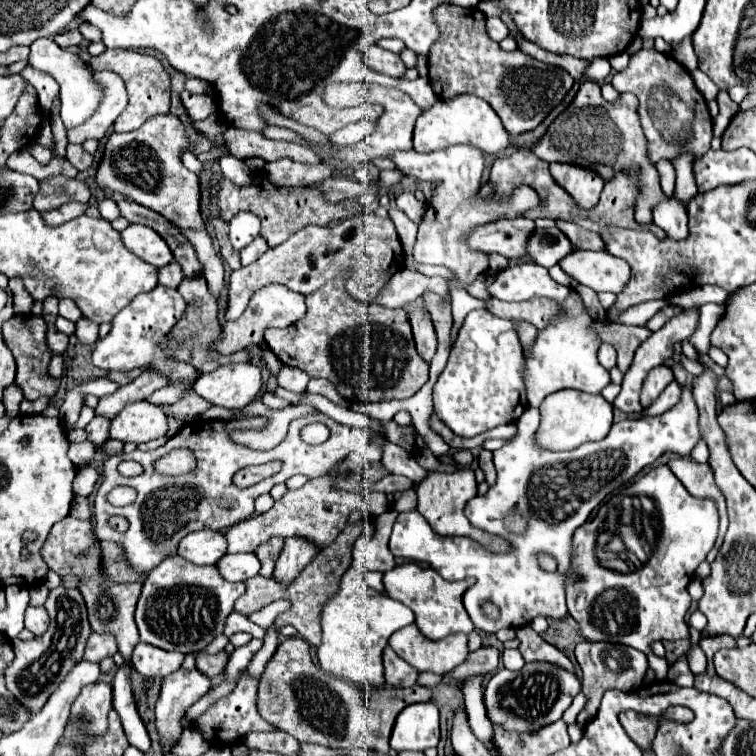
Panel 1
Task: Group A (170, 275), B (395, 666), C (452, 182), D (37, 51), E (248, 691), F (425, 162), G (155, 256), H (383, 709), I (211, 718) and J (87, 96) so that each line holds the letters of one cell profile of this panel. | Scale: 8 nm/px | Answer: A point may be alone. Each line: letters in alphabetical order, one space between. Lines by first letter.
A
B
C F
D J
E I
G
H

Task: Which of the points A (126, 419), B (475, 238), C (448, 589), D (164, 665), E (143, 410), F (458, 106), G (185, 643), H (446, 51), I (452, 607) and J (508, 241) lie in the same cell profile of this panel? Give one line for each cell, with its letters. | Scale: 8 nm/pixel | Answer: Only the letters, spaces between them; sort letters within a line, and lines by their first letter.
A E
B J
C I
D
F
G
H

